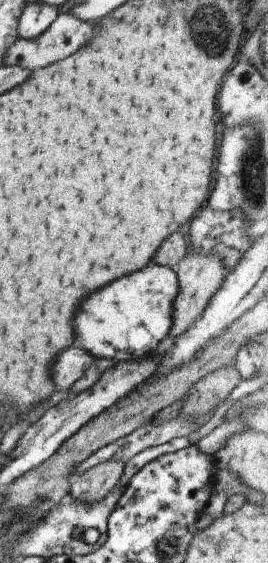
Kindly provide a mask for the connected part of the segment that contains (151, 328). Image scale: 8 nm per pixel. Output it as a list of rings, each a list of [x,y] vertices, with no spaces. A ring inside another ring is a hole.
[[[147,264],[143,270],[107,284],[89,294],[73,318],[75,344],[95,358],[132,361],[155,351],[172,327],[172,302],[178,297],[178,280],[171,267]]]

